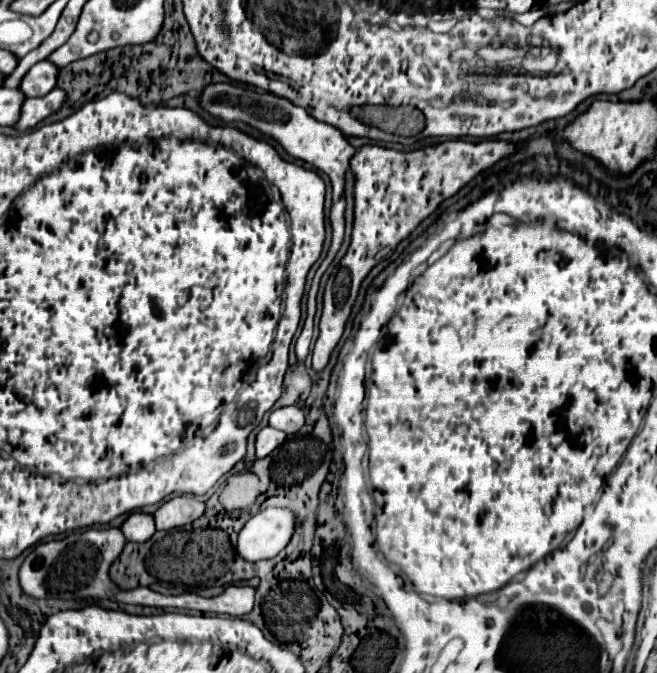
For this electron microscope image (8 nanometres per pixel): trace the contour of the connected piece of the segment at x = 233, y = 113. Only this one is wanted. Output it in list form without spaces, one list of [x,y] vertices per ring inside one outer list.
[[[218,82],[218,84],[208,84],[204,86],[200,98],[198,98],[198,104],[204,112],[208,112],[210,116],[222,120],[222,122],[244,122],[244,124],[250,124],[252,128],[260,130],[262,134],[274,138],[276,142],[282,144],[282,148],[292,156],[292,158],[298,158],[298,160],[304,160],[308,164],[312,164],[314,168],[322,170],[324,174],[328,174],[330,182],[332,182],[332,188],[334,188],[334,196],[332,196],[332,208],[330,208],[330,226],[332,226],[332,242],[328,253],[312,281],[311,288],[308,292],[307,300],[307,316],[304,322],[304,328],[296,340],[296,358],[298,362],[304,362],[304,358],[308,356],[308,350],[310,350],[310,340],[312,340],[312,328],[314,328],[314,320],[316,313],[316,299],[319,290],[319,285],[323,274],[326,272],[342,244],[342,238],[344,238],[344,194],[342,194],[342,188],[344,188],[344,172],[348,170],[348,162],[352,158],[352,154],[356,152],[348,140],[344,138],[344,134],[326,124],[326,122],[320,122],[316,118],[312,118],[306,110],[302,110],[300,106],[294,106],[290,100],[286,98],[280,98],[280,96],[274,96],[270,92],[256,92],[244,84],[232,84],[232,82]]]

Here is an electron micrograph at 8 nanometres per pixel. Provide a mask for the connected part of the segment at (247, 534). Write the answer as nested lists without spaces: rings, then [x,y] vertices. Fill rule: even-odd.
[[[266,508],[252,516],[238,534],[236,554],[246,562],[274,558],[292,536],[296,516],[284,508]]]

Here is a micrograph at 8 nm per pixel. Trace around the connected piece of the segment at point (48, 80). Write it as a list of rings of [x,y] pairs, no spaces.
[[[42,60],[38,64],[34,64],[26,76],[22,78],[18,90],[26,96],[26,98],[34,98],[34,96],[44,96],[48,94],[54,86],[56,86],[56,74],[58,68],[54,64],[50,64],[48,60]]]

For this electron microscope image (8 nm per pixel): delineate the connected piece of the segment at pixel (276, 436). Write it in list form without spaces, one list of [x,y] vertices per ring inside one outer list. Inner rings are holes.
[[[270,426],[262,428],[256,436],[256,456],[258,458],[268,456],[276,446],[280,446],[284,442],[284,438],[286,438],[286,434],[280,430],[274,430]]]

